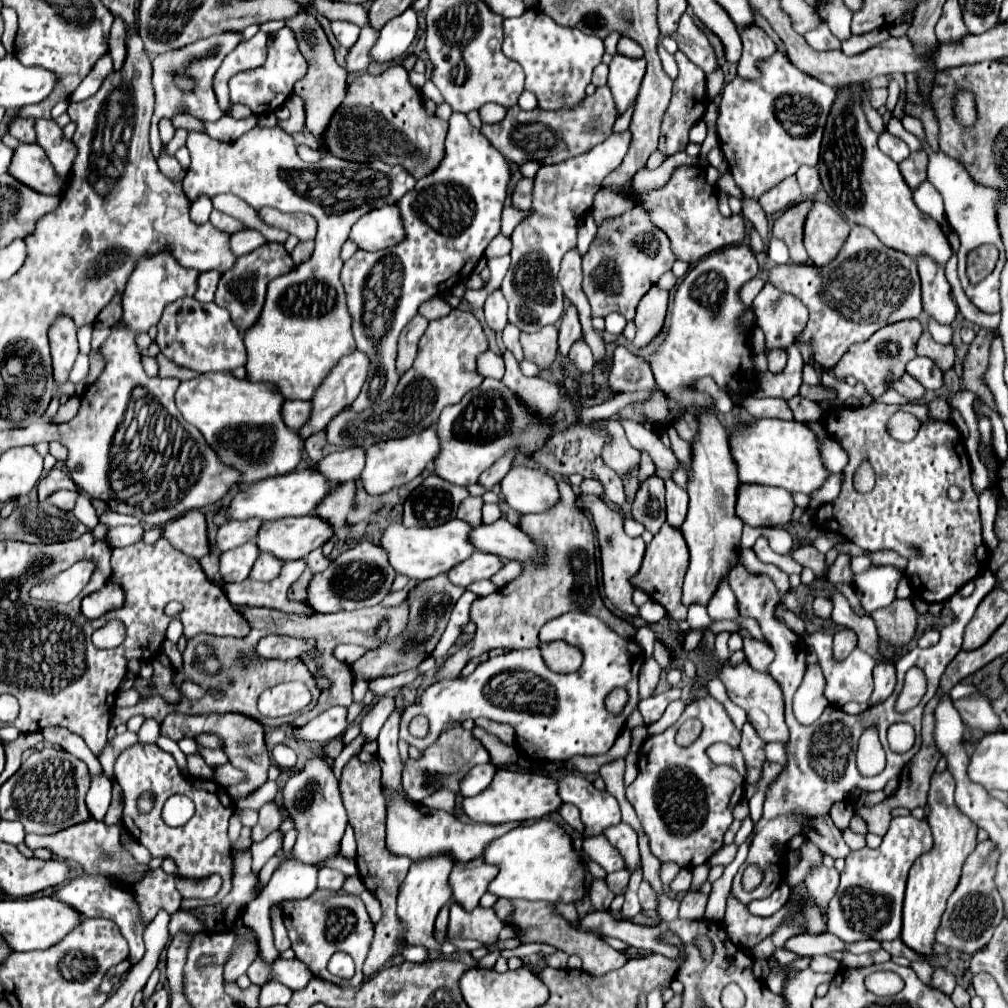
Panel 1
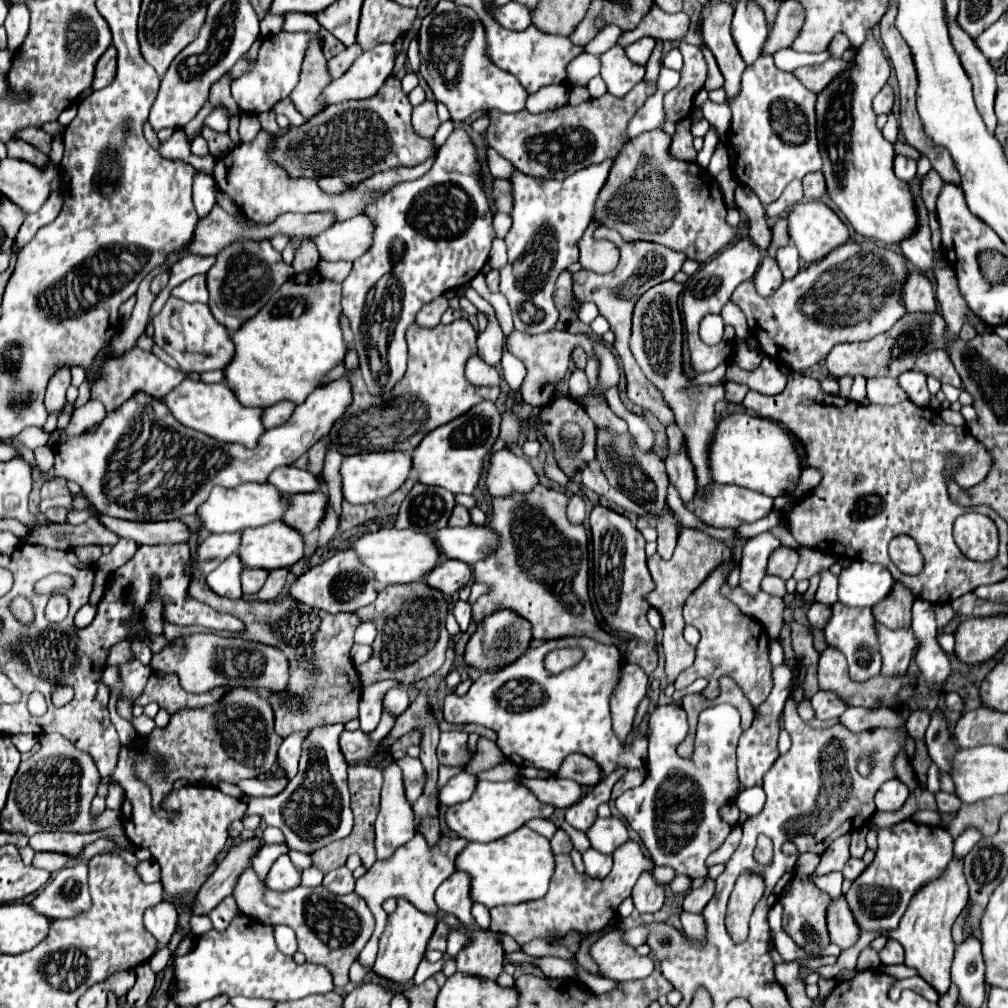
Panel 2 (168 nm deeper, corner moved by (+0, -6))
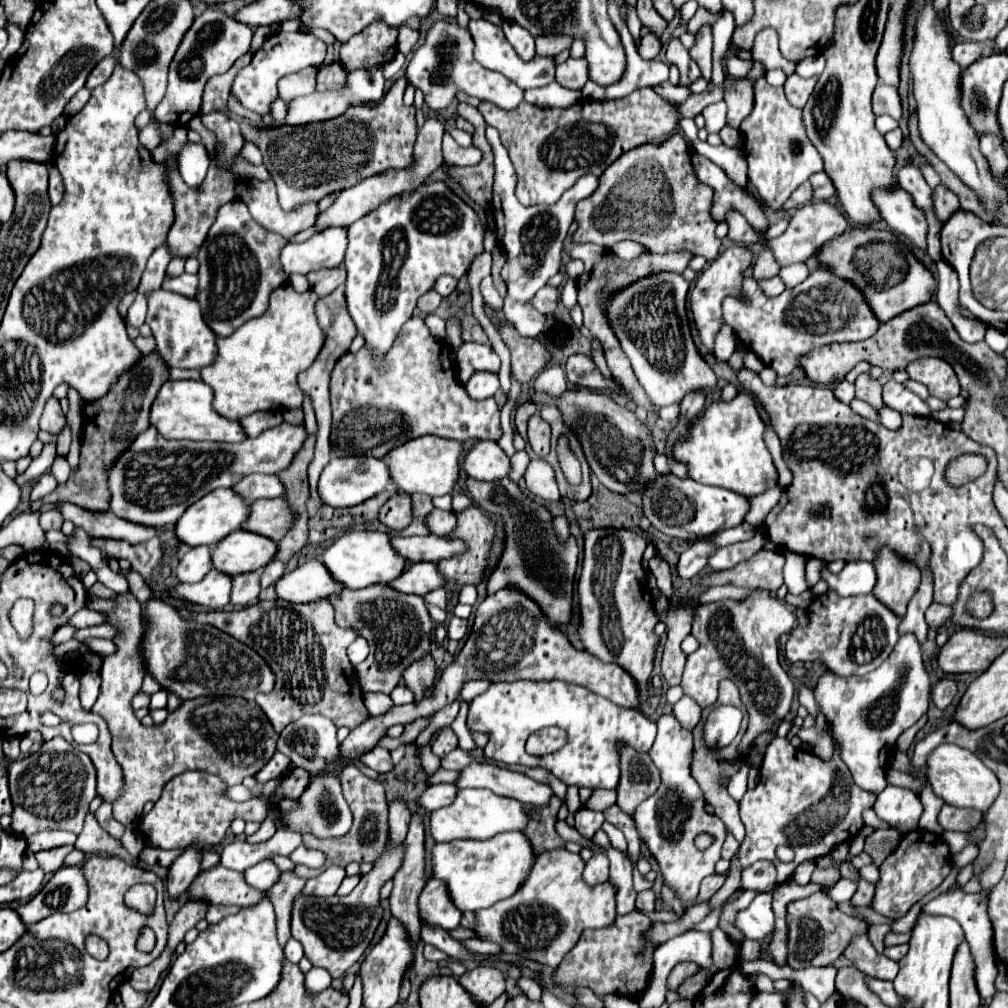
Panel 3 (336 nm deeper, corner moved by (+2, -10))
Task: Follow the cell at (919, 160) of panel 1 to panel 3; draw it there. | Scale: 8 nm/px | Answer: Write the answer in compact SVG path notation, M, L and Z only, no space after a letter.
M942 184L932 190L932 204L934 204L934 216L936 216L940 222L948 220L948 216L960 208L960 204L958 204L958 200L956 200L956 194L950 192L950 190L948 190L946 186L942 186Z

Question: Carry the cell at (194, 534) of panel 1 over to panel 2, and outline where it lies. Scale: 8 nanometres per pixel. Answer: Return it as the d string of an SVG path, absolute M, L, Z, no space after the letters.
M88 504L88 510L94 512L108 530L122 538L134 540L138 546L140 544L176 544L176 542L188 542L190 530L184 522L180 520L170 520L162 524L142 524L142 522L130 522L130 520L118 520L110 518L102 512L98 512L92 504Z

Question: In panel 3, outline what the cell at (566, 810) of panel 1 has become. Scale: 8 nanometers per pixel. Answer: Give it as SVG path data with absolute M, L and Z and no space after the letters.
M580 808L574 814L574 820L576 820L576 830L580 832L580 836L592 838L594 832L600 830L600 826L604 822L604 814L602 812L590 812L586 808Z

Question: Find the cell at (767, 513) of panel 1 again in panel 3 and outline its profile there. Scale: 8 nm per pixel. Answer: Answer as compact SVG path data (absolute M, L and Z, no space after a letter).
M670 474L670 476L658 476L656 482L646 486L642 498L642 510L644 516L652 522L652 526L662 534L682 538L682 540L694 540L694 536L704 538L720 530L742 524L750 510L750 500L726 488L704 486L694 482L692 478L680 480L674 474Z

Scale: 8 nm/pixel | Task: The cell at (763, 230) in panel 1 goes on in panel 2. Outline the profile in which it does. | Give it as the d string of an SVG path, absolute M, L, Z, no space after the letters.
M764 256L762 258L762 264L760 268L756 270L754 274L754 284L756 284L756 290L762 294L762 296L770 296L778 290L778 286L782 284L782 272L778 268L778 264L770 258L770 256Z

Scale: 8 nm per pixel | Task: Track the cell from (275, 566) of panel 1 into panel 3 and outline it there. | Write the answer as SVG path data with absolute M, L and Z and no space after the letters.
M248 572L232 578L232 598L230 604L234 606L250 606L258 602L260 594L260 576L262 572Z

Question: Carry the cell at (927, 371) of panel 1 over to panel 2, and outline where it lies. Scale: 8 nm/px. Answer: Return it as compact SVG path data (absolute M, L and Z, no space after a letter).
M910 370L904 372L898 378L898 384L902 390L906 390L908 398L918 404L918 406L928 406L930 404L930 392L926 388L926 374L918 372L918 370Z

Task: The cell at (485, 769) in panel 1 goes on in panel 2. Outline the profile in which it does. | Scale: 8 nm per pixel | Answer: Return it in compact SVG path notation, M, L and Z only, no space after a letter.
M460 772L458 776L454 776L452 780L448 780L442 790L440 790L440 804L444 806L452 806L458 802L464 802L472 796L472 792L476 790L476 776L468 774L468 772Z

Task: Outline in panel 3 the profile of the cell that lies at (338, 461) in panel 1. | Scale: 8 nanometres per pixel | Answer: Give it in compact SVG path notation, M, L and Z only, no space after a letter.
M264 474L248 476L246 480L240 482L240 486L234 486L234 488L242 496L246 496L248 500L278 498L278 496L286 494L286 490L284 490L284 486L282 486L282 482L280 482L280 478L276 474L272 474L272 476L264 476Z

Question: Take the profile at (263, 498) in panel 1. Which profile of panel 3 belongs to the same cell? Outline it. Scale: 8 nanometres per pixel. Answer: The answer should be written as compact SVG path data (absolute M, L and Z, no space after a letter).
M216 488L208 496L192 504L188 512L184 512L184 516L176 522L176 536L180 542L190 546L202 546L202 544L216 546L230 532L238 530L240 524L244 524L244 520L248 520L248 512L250 512L250 502L244 496L240 496L232 488Z

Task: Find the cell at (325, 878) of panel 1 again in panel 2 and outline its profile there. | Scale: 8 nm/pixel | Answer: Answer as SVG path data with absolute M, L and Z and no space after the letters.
M306 868L302 870L302 884L300 886L308 886L308 888L314 888L314 886L320 886L322 884L322 872L318 868Z

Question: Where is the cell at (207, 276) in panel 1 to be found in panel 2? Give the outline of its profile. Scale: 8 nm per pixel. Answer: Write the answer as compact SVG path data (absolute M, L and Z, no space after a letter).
M198 274L192 276L190 280L178 284L172 290L172 296L182 298L186 302L208 302L208 290L206 290L206 276Z

